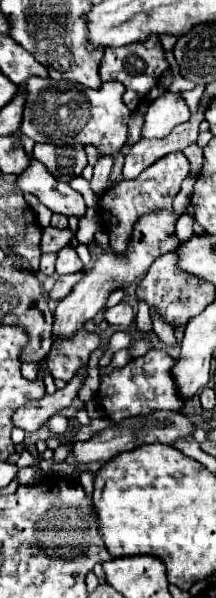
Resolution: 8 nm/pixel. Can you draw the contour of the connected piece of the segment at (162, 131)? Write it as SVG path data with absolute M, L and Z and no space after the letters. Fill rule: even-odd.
M166 91L148 107L142 127L142 139L164 139L178 123L186 123L188 119L190 109L184 99L176 93Z

